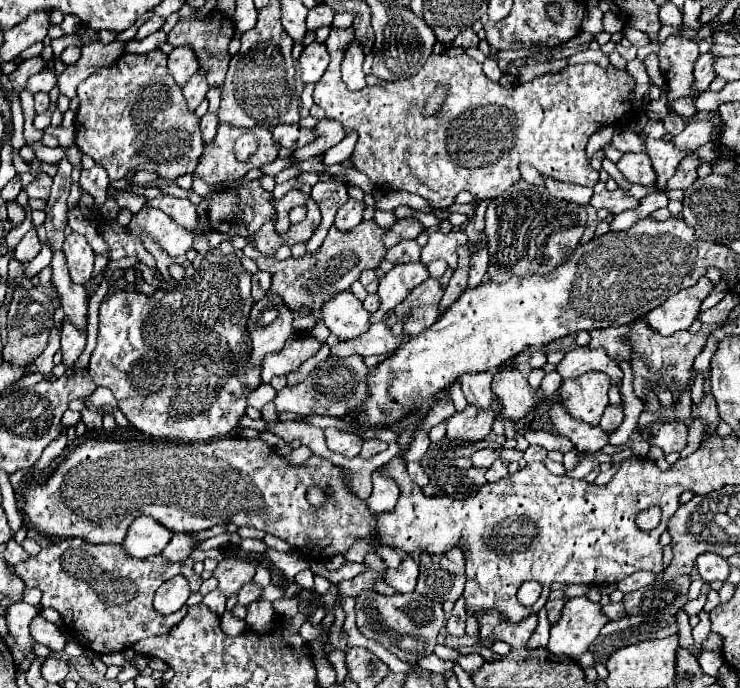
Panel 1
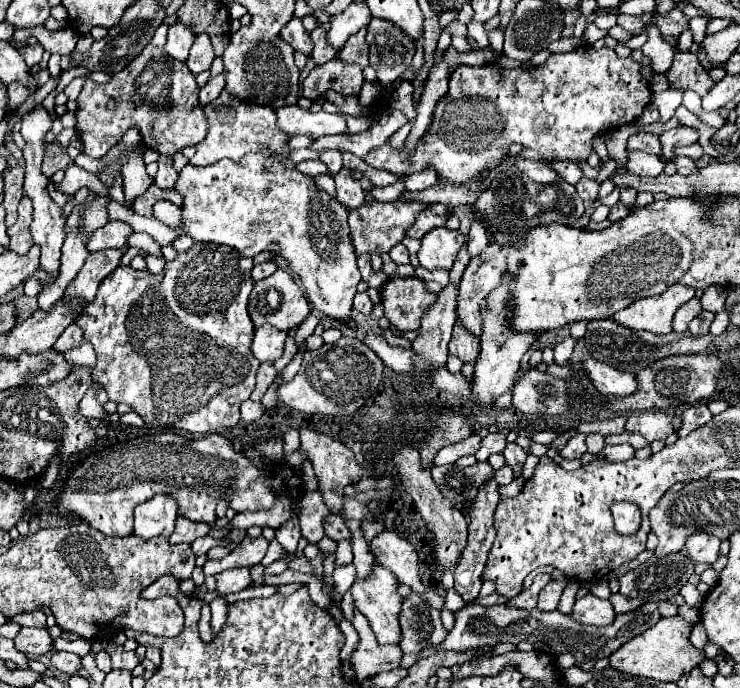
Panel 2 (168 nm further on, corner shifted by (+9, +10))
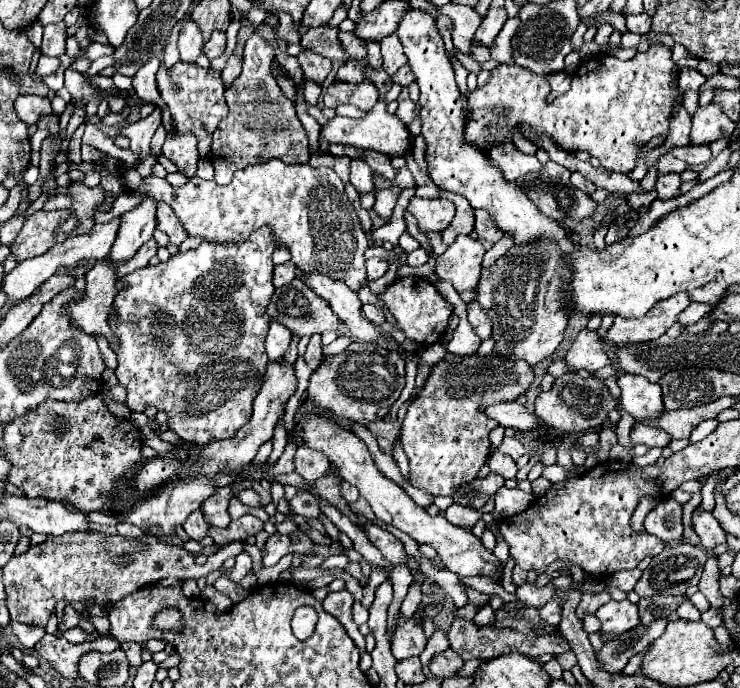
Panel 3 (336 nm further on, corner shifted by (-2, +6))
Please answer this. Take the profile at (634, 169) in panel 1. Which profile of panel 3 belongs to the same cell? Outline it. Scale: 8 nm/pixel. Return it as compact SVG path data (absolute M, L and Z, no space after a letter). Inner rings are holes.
M668 174L668 176L660 176L656 180L656 190L658 190L658 198L660 200L670 200L676 198L680 192L680 176L678 174Z

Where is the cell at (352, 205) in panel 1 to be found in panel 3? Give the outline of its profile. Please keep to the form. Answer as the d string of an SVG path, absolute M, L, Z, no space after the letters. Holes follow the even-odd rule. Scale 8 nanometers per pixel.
M354 158L350 168L352 168L352 172L350 172L350 182L352 182L352 186L354 186L360 194L372 192L374 186L372 186L372 170L370 170L370 166L368 166L362 158Z

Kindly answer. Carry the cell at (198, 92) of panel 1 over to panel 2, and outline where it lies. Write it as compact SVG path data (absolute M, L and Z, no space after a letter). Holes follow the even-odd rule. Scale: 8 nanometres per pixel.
M199 34L195 38L195 44L191 46L191 52L189 52L189 58L187 58L187 66L189 66L189 72L193 76L209 70L211 62L213 62L215 54L213 54L213 48L211 48L211 42L209 42L209 36L207 34Z

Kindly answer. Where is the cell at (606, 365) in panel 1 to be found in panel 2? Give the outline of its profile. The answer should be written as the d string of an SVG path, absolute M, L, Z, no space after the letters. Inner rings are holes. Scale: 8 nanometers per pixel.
M591 356L581 360L581 370L585 378L601 392L601 394L613 394L613 396L629 396L637 390L635 376L631 372L621 372L613 366L605 366Z

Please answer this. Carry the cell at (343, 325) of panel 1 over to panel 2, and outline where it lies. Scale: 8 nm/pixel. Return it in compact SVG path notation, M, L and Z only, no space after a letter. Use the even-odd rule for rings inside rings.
M257 152L243 156L241 162L219 160L203 168L187 164L179 174L175 190L185 198L181 208L183 226L177 232L159 224L159 220L137 216L131 208L123 208L115 202L109 204L109 218L127 222L135 232L147 232L159 246L171 244L177 236L187 234L197 242L231 246L247 258L259 252L281 254L293 272L301 276L307 300L313 308L335 320L351 318L351 302L357 294L361 274L349 238L349 210L337 204L327 192L317 190L309 176L287 170L283 164L273 158L263 158Z

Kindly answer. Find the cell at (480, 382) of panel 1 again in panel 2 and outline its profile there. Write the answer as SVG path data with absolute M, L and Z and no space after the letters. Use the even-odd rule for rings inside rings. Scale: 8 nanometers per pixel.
M455 324L453 338L449 342L449 354L457 356L463 364L467 364L467 362L477 362L479 352L481 352L479 340L473 334L469 334L465 328Z

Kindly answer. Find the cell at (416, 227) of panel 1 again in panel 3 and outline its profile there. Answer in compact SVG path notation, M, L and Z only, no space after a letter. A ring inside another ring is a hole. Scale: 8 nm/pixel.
M460 196L458 208L456 208L456 216L454 216L452 224L442 232L442 240L446 244L452 244L456 240L456 236L470 234L472 230L474 230L474 210L468 204L468 200L464 200L464 196Z

